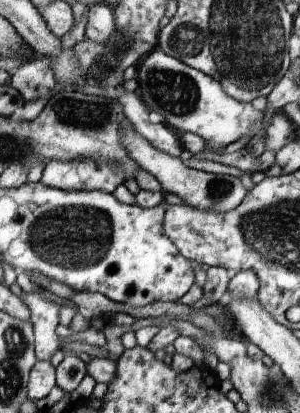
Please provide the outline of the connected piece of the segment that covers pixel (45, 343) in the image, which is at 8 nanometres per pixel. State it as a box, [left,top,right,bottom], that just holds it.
[24,293,61,361]

